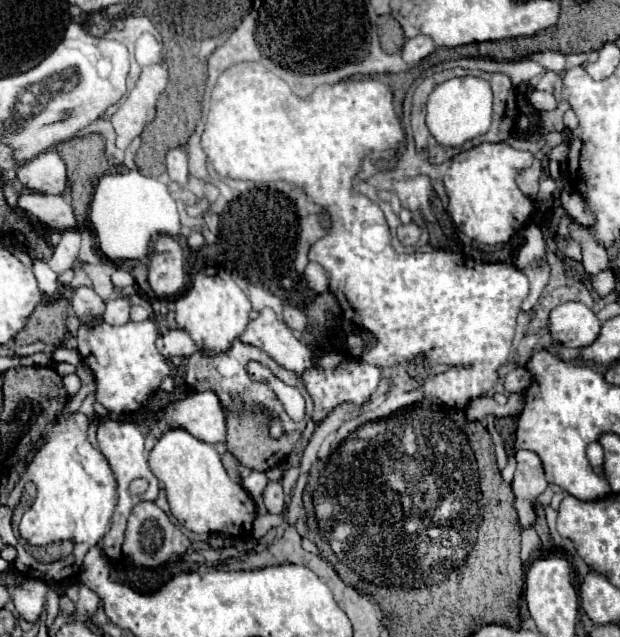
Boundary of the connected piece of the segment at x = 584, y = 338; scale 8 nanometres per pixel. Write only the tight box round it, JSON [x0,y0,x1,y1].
[548,302,600,348]

